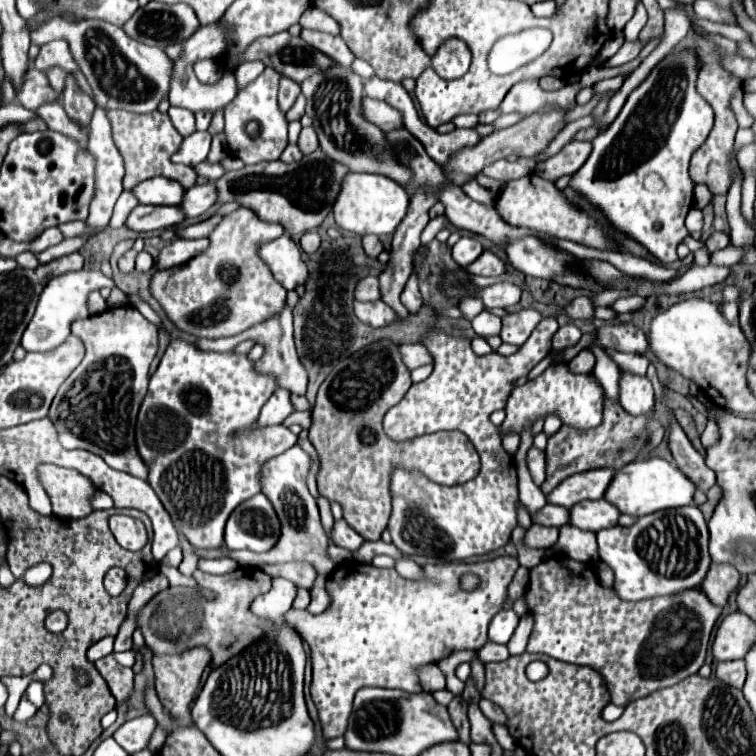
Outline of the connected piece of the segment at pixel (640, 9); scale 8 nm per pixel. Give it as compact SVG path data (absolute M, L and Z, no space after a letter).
M638 2L636 14L632 16L632 20L630 20L630 22L626 24L626 28L624 28L624 40L626 40L626 42L638 40L638 32L644 28L644 24L646 24L646 8L644 8L642 2Z

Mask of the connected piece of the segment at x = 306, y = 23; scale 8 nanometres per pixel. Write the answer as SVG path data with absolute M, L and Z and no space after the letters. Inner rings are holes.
M308 8L304 16L300 18L300 26L318 30L318 32L326 32L332 36L340 36L340 24L334 18L330 18L326 12L320 12L318 8Z

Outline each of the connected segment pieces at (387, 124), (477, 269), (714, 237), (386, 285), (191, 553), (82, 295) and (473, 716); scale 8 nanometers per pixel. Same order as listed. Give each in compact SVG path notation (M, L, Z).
M362 98L362 116L368 122L372 122L374 126L382 128L384 132L388 132L390 128L396 128L396 124L402 126L400 112L396 112L388 104L372 100L372 98Z
M486 250L480 258L476 258L476 262L468 266L468 272L478 276L500 276L506 272L506 264L492 250Z
M714 232L714 234L710 234L708 240L706 240L706 248L708 248L708 252L712 254L712 252L716 252L716 250L726 248L728 242L730 242L730 236L728 236L728 234L724 234L724 232Z
M412 196L412 208L408 210L408 216L402 220L400 228L396 230L394 238L392 238L392 248L390 248L390 260L388 260L388 266L382 270L382 274L378 276L380 278L380 292L382 292L382 300L392 306L396 310L396 314L400 318L406 318L410 312L402 306L400 302L400 292L406 284L406 280L410 278L412 274L412 264L414 264L414 254L418 250L418 242L420 242L420 232L424 230L424 226L428 224L428 210L436 204L436 198L434 196Z
M182 537L182 552L183 560L180 563L178 569L182 574L186 576L191 576L193 572L197 569L198 556L195 554L194 547Z
M78 270L78 272L68 272L62 276L52 278L44 292L40 294L34 318L30 320L24 336L22 336L22 346L26 352L46 352L52 350L56 346L60 346L68 336L70 336L70 324L78 318L86 318L88 316L88 308L86 308L86 300L88 294L96 288L104 288L110 286L114 288L114 282L104 276L102 272L92 272L92 270Z
M478 704L468 706L468 718L470 718L470 728L472 728L472 742L488 742L496 744L496 738L492 734L492 722L480 712Z

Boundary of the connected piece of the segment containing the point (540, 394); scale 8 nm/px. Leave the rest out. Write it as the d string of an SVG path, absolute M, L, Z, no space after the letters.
M552 364L538 378L528 380L524 386L516 386L508 396L504 410L506 410L506 420L500 426L502 438L508 434L522 436L522 432L534 426L540 416L548 418L552 414L556 414L566 426L578 430L590 430L602 424L604 390L594 374L574 374L570 372L568 364Z

